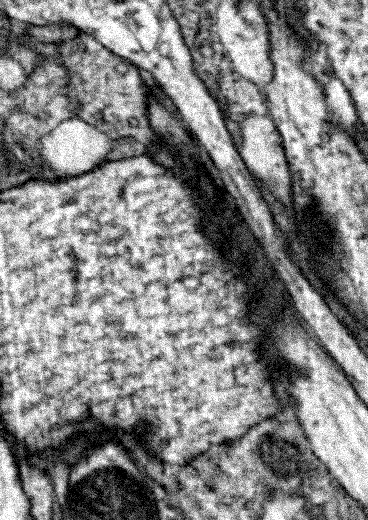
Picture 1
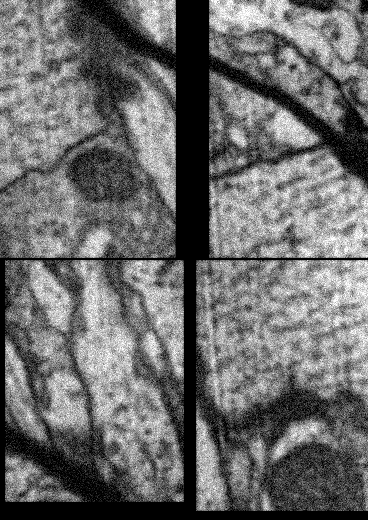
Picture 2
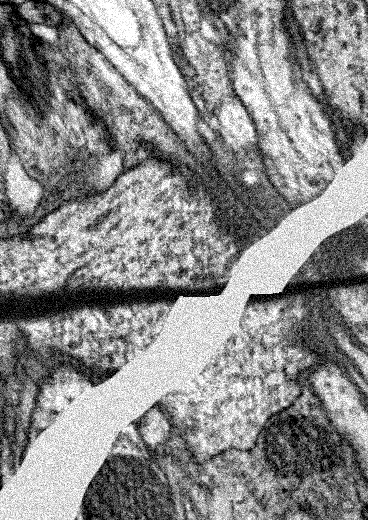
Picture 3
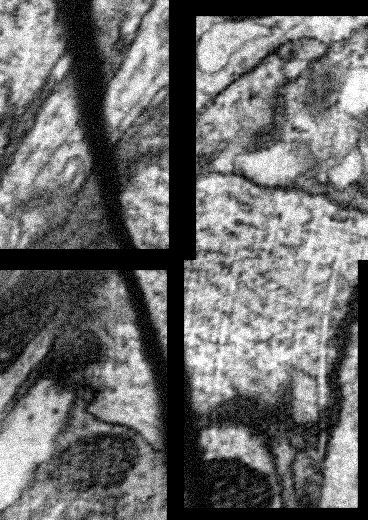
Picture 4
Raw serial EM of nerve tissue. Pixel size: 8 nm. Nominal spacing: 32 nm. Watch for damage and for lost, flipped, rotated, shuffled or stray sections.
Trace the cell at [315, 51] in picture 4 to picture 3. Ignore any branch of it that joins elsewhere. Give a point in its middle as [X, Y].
[33, 12]

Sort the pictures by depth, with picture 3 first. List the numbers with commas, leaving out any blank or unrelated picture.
3, 4, 2, 1

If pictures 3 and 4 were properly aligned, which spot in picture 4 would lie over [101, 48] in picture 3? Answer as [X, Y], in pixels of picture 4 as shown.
[238, 73]

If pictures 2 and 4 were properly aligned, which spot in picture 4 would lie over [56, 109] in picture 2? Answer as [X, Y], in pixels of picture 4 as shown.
[144, 391]

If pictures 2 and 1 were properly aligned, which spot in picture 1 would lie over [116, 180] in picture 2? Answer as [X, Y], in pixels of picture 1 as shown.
[295, 464]

